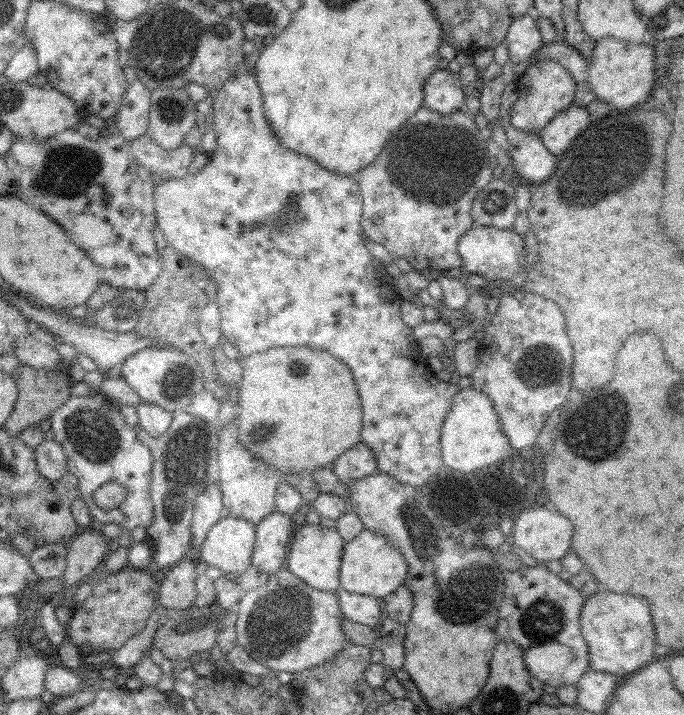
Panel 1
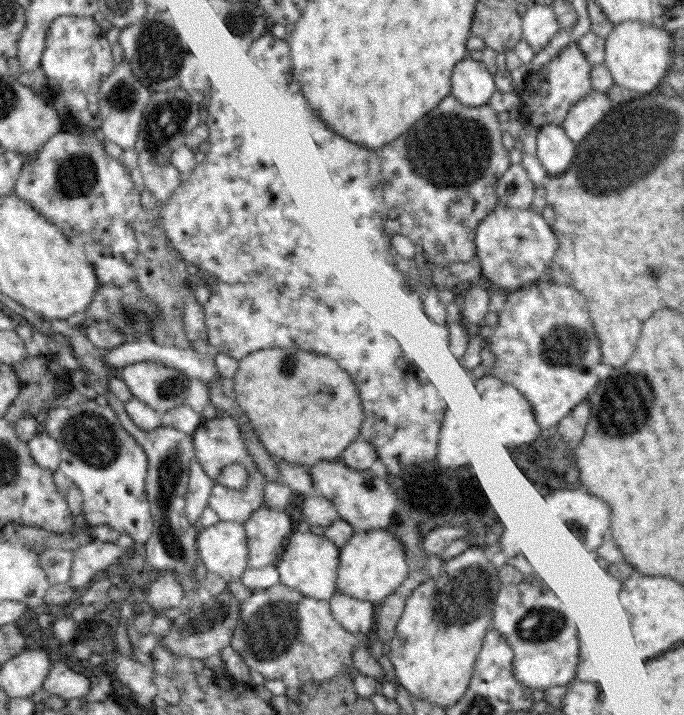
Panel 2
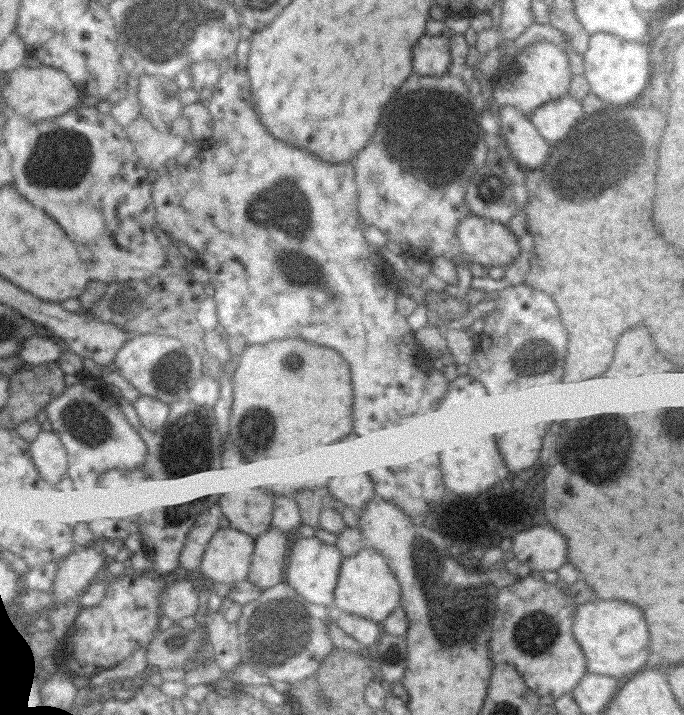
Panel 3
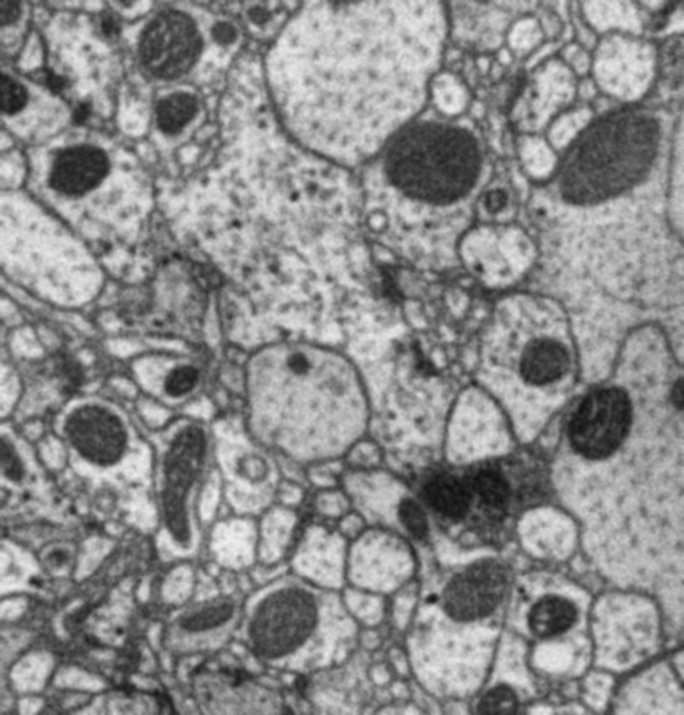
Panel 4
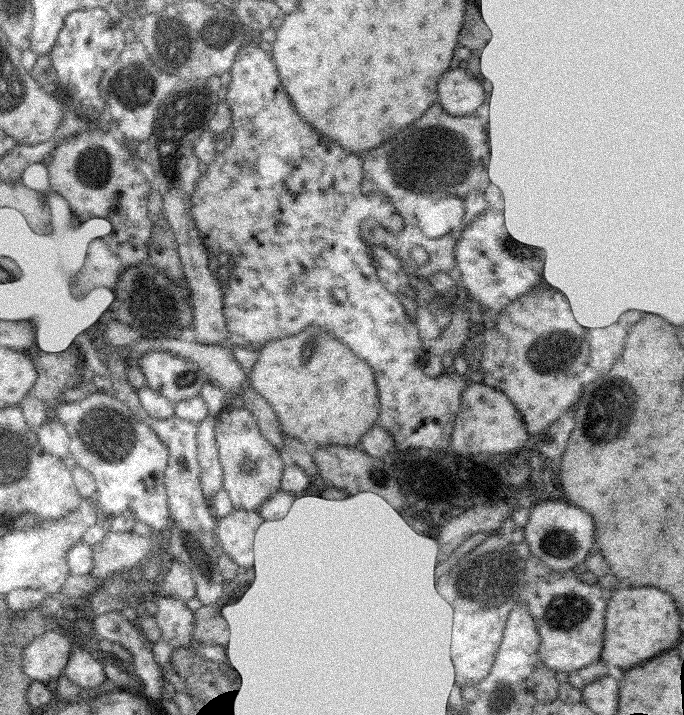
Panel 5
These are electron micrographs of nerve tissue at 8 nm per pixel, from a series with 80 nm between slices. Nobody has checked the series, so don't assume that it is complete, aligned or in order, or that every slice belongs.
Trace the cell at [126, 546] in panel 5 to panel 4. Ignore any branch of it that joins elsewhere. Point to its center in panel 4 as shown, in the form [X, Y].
[95, 549]

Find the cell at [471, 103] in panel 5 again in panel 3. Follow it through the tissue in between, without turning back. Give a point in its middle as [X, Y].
[431, 57]

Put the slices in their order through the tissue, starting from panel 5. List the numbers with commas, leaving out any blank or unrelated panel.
5, 2, 4, 1, 3

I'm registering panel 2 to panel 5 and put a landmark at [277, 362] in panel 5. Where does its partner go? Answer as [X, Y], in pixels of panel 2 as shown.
[262, 371]

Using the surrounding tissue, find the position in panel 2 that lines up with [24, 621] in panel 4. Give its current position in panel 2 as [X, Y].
[10, 629]

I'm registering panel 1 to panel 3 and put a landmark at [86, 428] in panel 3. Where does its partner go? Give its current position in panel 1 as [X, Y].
[88, 441]

